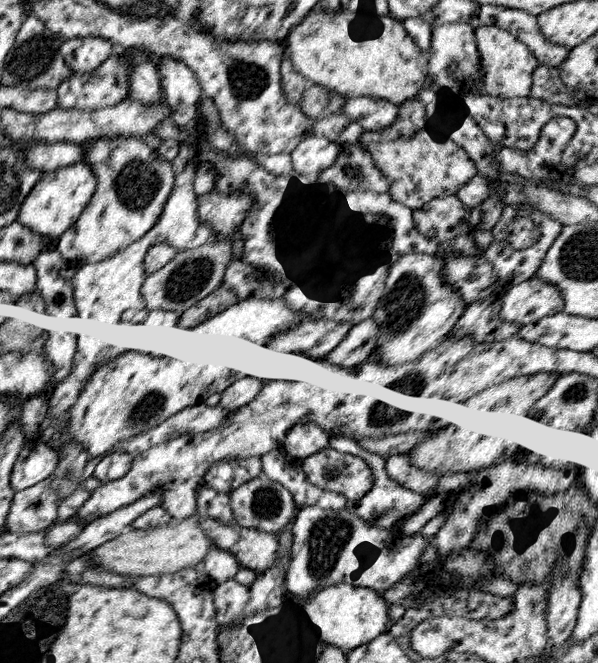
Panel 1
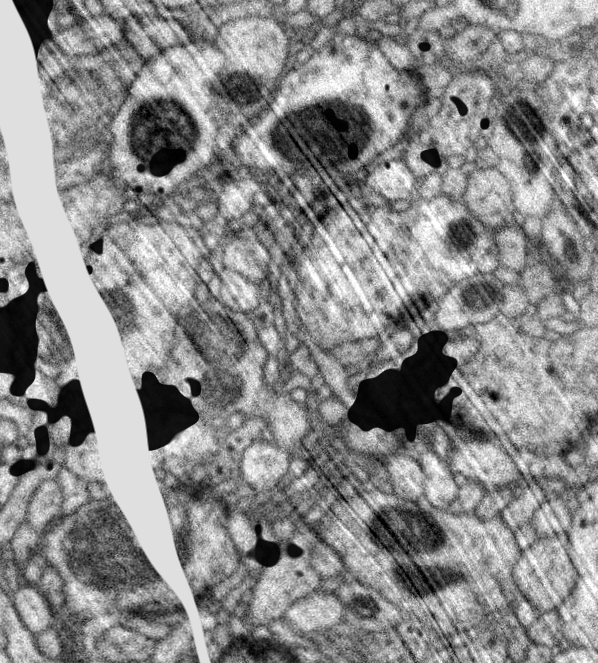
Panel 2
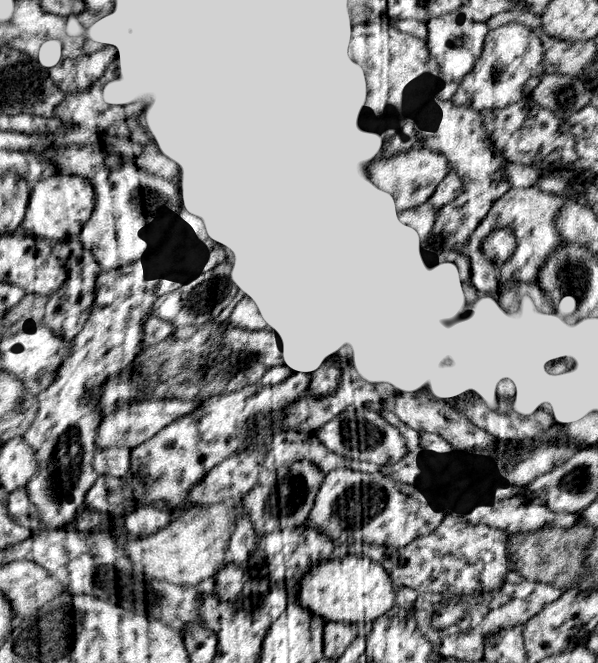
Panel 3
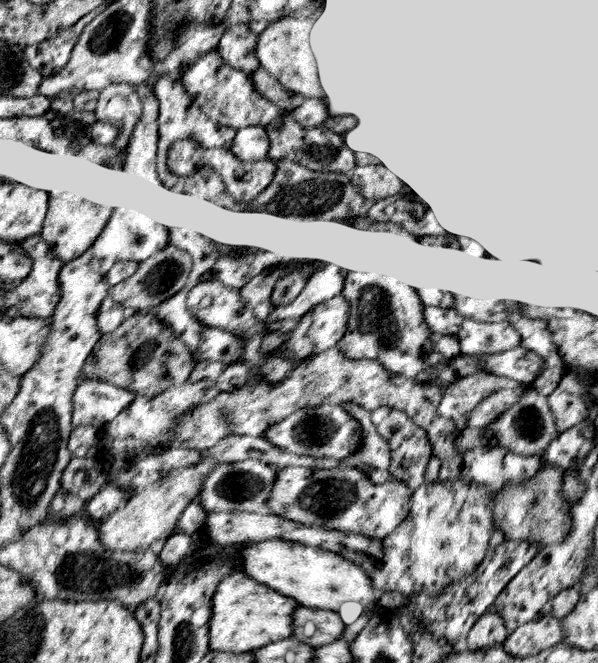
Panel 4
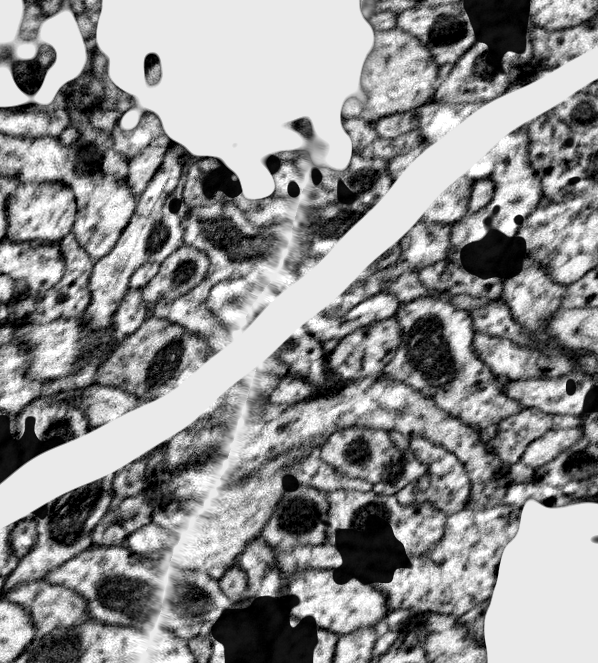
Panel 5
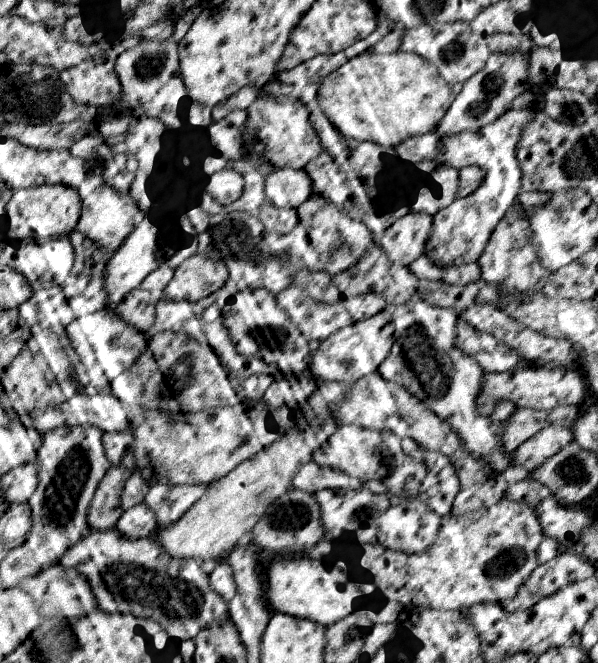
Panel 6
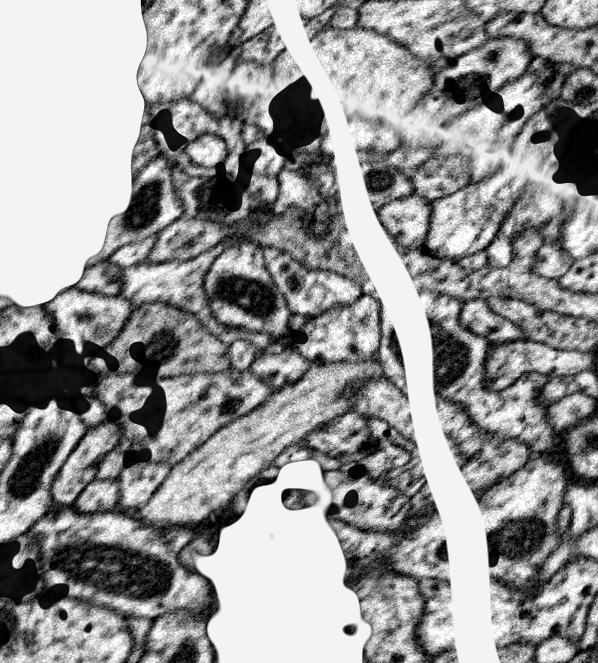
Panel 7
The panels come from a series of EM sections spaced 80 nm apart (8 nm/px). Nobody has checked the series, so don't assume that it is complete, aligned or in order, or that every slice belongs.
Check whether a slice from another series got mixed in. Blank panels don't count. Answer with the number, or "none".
2

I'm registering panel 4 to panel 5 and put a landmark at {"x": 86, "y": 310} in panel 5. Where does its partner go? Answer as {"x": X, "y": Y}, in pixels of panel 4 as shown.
{"x": 62, "y": 306}

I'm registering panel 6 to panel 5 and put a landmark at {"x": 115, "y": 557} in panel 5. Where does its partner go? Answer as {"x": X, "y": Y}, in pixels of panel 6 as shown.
{"x": 109, "y": 540}

